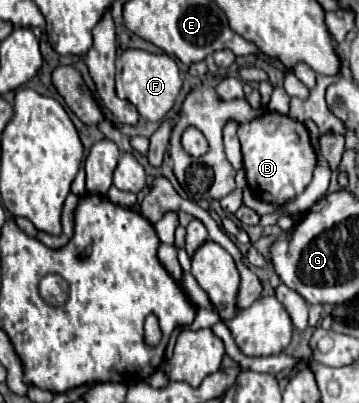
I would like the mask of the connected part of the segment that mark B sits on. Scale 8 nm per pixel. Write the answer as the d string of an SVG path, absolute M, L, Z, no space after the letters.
M267 112L265 116L255 118L247 124L239 124L237 134L245 158L243 170L247 176L247 184L259 200L279 206L293 200L309 186L317 156L311 146L309 132L301 122L277 112Z

